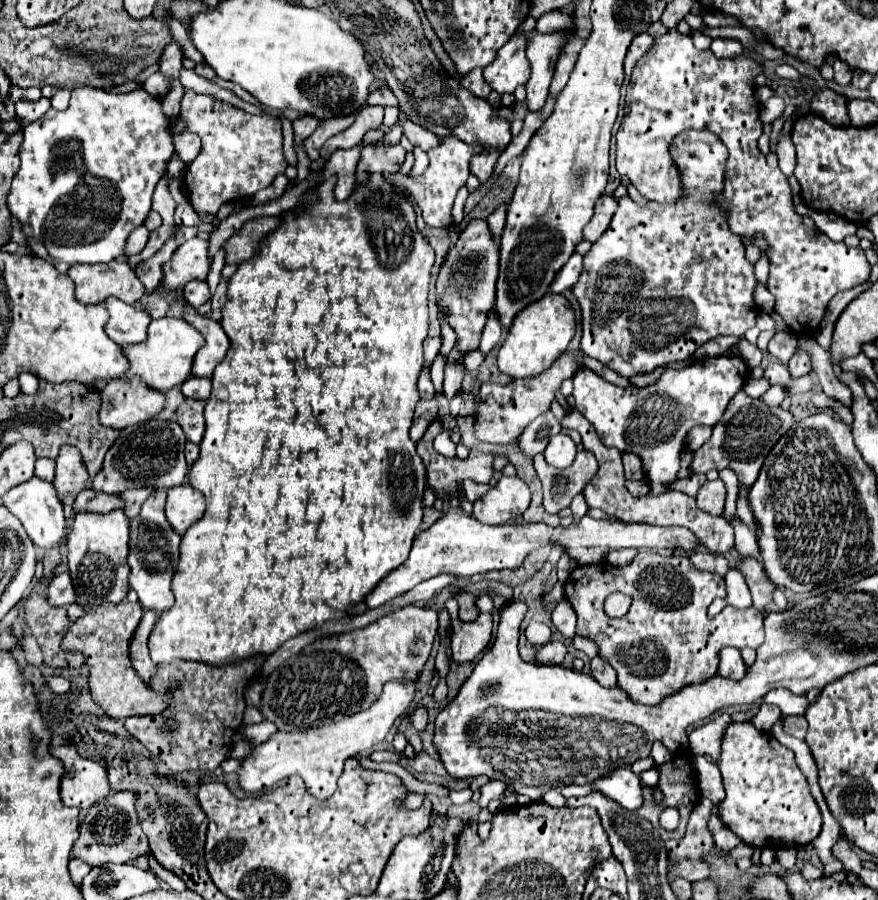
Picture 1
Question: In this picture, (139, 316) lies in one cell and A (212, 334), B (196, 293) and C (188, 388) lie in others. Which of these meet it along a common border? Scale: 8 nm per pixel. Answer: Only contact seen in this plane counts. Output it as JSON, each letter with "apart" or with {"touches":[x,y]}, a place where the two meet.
{"A":"apart","B":"apart","C":"apart"}

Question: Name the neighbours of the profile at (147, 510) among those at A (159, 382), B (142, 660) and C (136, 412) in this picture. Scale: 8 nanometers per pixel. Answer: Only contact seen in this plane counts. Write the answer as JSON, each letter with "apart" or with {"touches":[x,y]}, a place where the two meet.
{"A":"apart","B":{"touches":[152,610]},"C":"apart"}

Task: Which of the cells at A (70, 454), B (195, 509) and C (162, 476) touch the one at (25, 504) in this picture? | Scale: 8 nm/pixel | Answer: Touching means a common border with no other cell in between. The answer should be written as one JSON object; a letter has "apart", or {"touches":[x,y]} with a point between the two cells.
{"A":{"touches":[55,492]},"B":"apart","C":"apart"}

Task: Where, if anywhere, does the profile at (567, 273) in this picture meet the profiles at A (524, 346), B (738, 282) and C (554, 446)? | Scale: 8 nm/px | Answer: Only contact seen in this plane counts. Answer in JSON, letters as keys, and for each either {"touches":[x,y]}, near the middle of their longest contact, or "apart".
{"A":{"touches":[554,292]},"B":{"touches":[580,272]},"C":"apart"}

